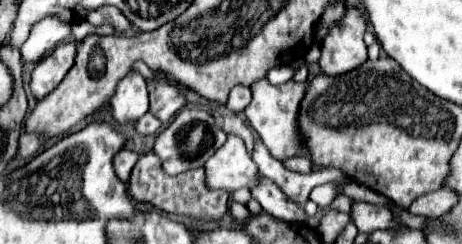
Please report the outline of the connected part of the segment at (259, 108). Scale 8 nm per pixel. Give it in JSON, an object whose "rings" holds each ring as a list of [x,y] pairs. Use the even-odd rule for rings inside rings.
{"rings":[[[258,80],[256,84],[252,84],[254,96],[252,96],[252,102],[246,106],[244,114],[250,120],[250,126],[256,130],[256,134],[262,138],[264,146],[278,160],[306,154],[306,150],[304,150],[306,146],[302,144],[302,136],[296,128],[296,114],[298,114],[300,100],[304,98],[304,90],[306,90],[306,84],[298,84],[292,80],[288,80],[280,86],[274,86],[268,80]]]}

